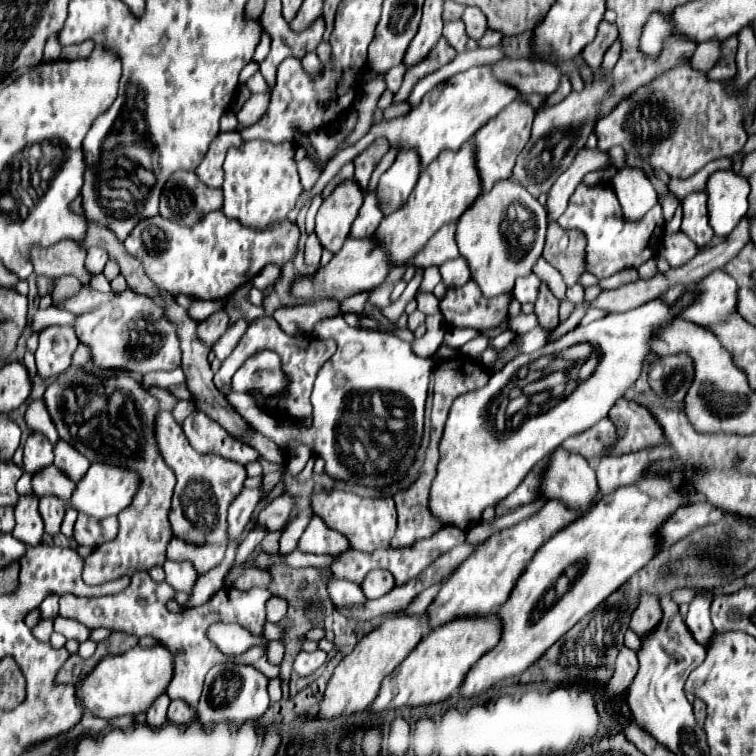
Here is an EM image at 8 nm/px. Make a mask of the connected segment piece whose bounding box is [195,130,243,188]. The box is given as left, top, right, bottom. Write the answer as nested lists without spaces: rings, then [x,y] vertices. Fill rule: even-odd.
[[[237,130],[231,132],[221,132],[213,142],[211,148],[207,152],[207,156],[203,158],[203,162],[199,164],[199,168],[195,170],[197,176],[209,186],[209,188],[221,188],[223,184],[223,160],[225,154],[231,146],[239,146],[243,142],[241,134]]]

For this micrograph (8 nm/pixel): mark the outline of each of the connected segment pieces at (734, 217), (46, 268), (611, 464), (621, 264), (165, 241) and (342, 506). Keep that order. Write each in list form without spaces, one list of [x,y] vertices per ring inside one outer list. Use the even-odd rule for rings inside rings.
[[[717,170],[709,176],[709,222],[719,238],[725,238],[747,212],[749,182],[733,170]]]
[[[59,240],[59,244],[53,244],[49,248],[35,248],[31,256],[35,264],[35,274],[51,278],[69,274],[79,278],[83,284],[91,278],[83,266],[85,250],[79,248],[75,240]]]
[[[657,446],[649,450],[629,452],[623,456],[605,456],[597,466],[597,482],[603,494],[615,492],[615,488],[635,484],[641,478],[643,468],[659,458],[671,458],[671,448]]]
[[[583,182],[577,186],[567,210],[557,222],[561,224],[561,228],[577,228],[587,236],[587,270],[597,278],[613,276],[615,272],[625,268],[639,268],[643,262],[653,258],[659,250],[665,228],[659,204],[651,208],[647,216],[643,216],[643,220],[629,222],[623,220],[623,210],[619,208],[619,198],[615,196],[611,184],[587,186]]]
[[[215,210],[191,228],[179,226],[163,216],[145,218],[127,236],[125,248],[143,264],[145,274],[161,290],[187,294],[199,300],[219,300],[247,284],[265,264],[285,266],[293,260],[299,236],[297,224],[289,220],[283,220],[265,232],[253,232],[239,224],[239,220],[231,220],[221,210]]]
[[[331,490],[327,494],[313,494],[311,498],[313,514],[321,516],[327,526],[343,532],[353,550],[361,552],[375,552],[379,548],[387,548],[391,542],[391,536],[395,536],[397,528],[397,512],[393,498],[381,498],[381,500],[367,500],[353,492],[343,490]]]

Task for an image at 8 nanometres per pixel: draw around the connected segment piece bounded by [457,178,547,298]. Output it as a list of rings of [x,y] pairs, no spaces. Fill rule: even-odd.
[[[499,180],[491,192],[479,194],[477,200],[465,210],[465,214],[459,218],[457,224],[457,246],[463,258],[467,258],[469,268],[473,272],[473,280],[479,284],[483,296],[499,296],[503,292],[511,292],[517,276],[531,274],[531,266],[543,252],[545,244],[545,230],[547,230],[547,210],[533,198],[523,186],[519,186],[515,180]],[[515,204],[523,204],[527,210],[531,210],[535,220],[535,242],[525,252],[511,252],[511,244],[507,242],[505,234],[501,232],[501,222],[507,214],[507,210]]]

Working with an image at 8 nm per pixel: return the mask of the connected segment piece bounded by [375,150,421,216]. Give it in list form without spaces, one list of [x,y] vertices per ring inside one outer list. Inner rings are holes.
[[[413,150],[399,152],[391,168],[381,176],[379,186],[377,186],[377,198],[379,198],[379,208],[385,216],[391,212],[399,210],[403,200],[413,192],[417,178],[419,178],[421,166],[419,158]]]

